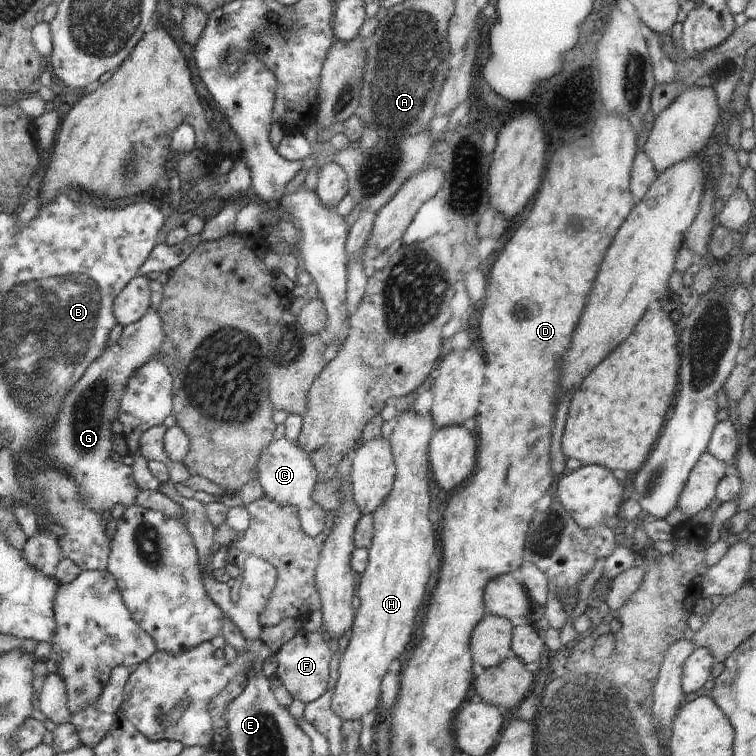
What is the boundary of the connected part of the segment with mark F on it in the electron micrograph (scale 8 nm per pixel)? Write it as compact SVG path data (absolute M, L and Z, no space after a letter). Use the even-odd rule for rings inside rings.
M300 628L275 654L278 662L276 676L295 699L305 704L315 701L326 692L328 676L330 676L330 660L336 648L333 642L326 644L322 640L322 633L323 630L307 632Z

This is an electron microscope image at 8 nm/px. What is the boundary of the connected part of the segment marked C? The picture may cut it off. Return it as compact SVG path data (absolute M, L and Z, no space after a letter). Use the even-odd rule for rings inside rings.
M286 438L272 441L259 456L257 473L257 479L265 492L264 498L270 506L296 505L300 512L301 527L308 536L318 536L325 529L323 508L311 499L317 479L314 462L295 441Z

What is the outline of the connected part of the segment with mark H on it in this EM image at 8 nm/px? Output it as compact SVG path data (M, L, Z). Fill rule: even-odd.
M414 410L406 411L395 419L394 430L390 436L390 444L395 462L393 489L386 500L371 514L374 532L370 548L367 550L368 564L366 570L358 577L356 595L360 598L360 606L355 612L352 634L346 651L341 656L339 678L335 684L331 698L332 710L343 720L361 720L364 715L378 710L380 702L380 685L382 678L389 671L394 659L405 657L406 644L414 632L414 618L424 604L426 584L430 582L430 558L436 550L434 531L436 526L428 517L430 510L429 442L433 437L434 423L431 418L419 418Z

